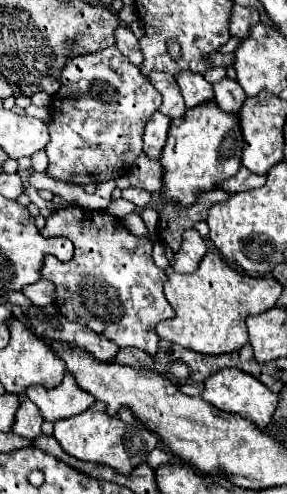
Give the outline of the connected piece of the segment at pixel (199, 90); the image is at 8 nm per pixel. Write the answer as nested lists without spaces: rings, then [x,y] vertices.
[[[183,71],[177,75],[177,83],[181,87],[181,95],[185,99],[187,109],[197,107],[207,101],[213,101],[213,85],[209,81],[205,81],[203,75]]]

